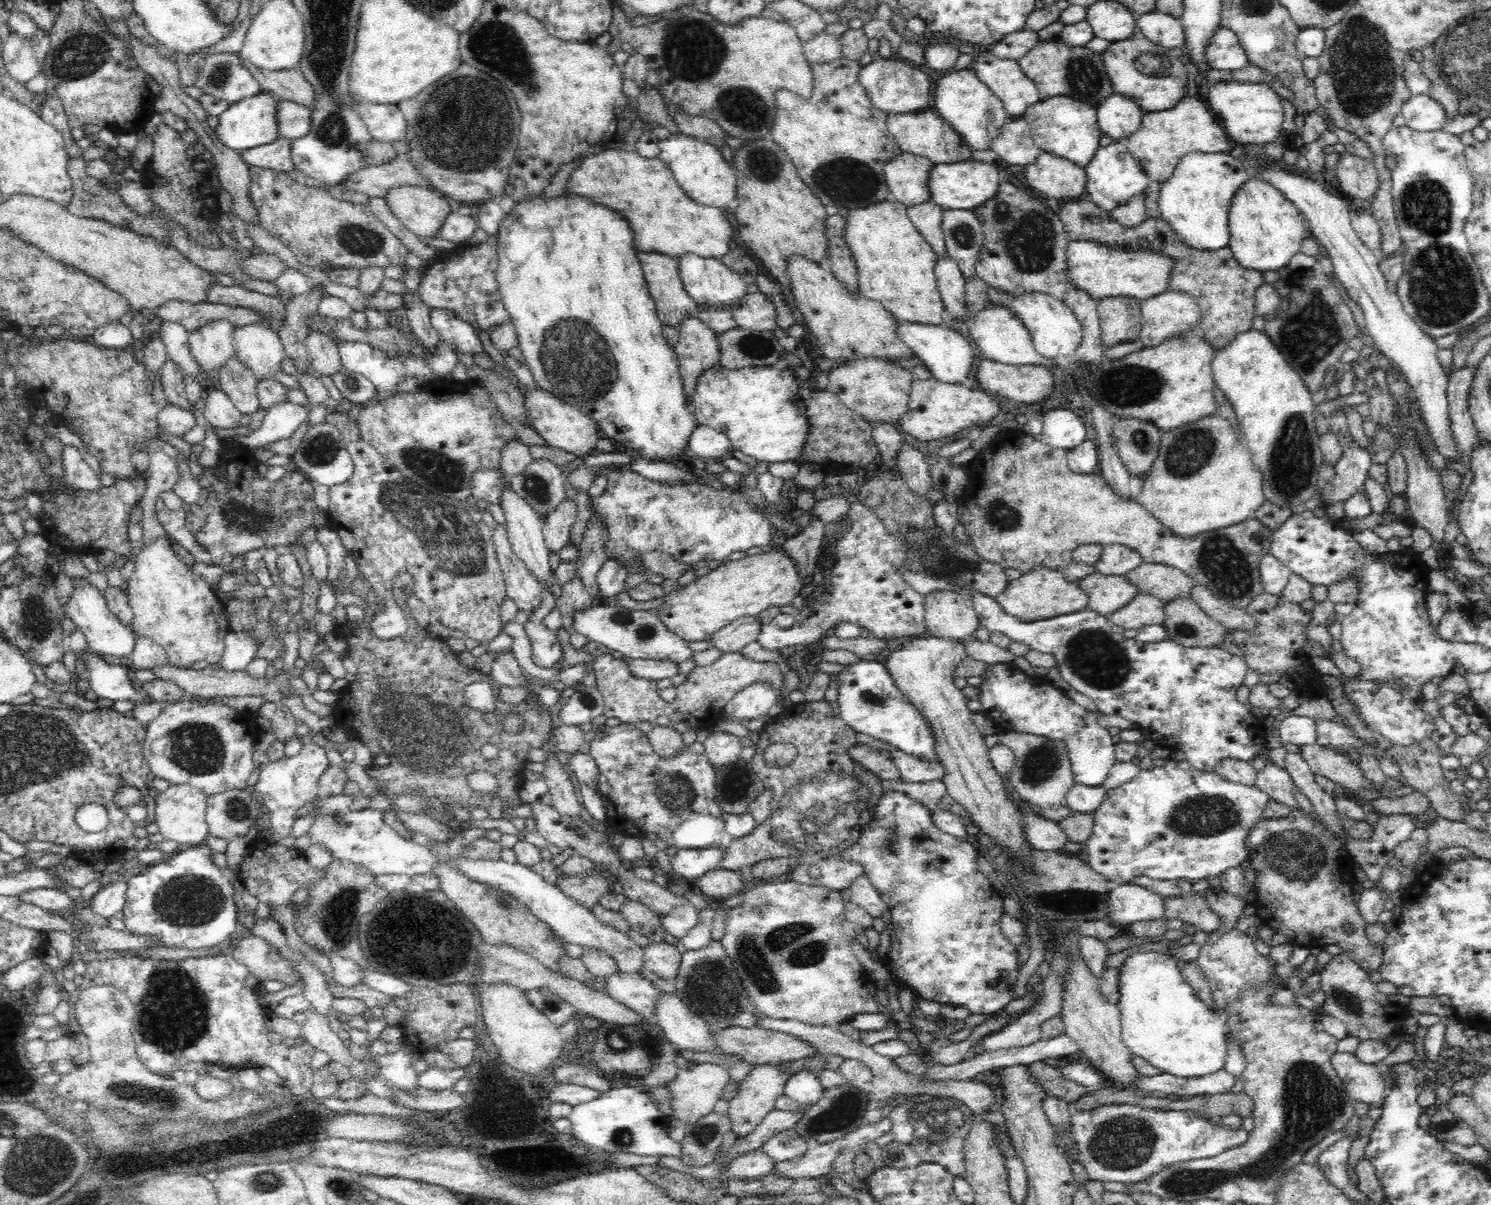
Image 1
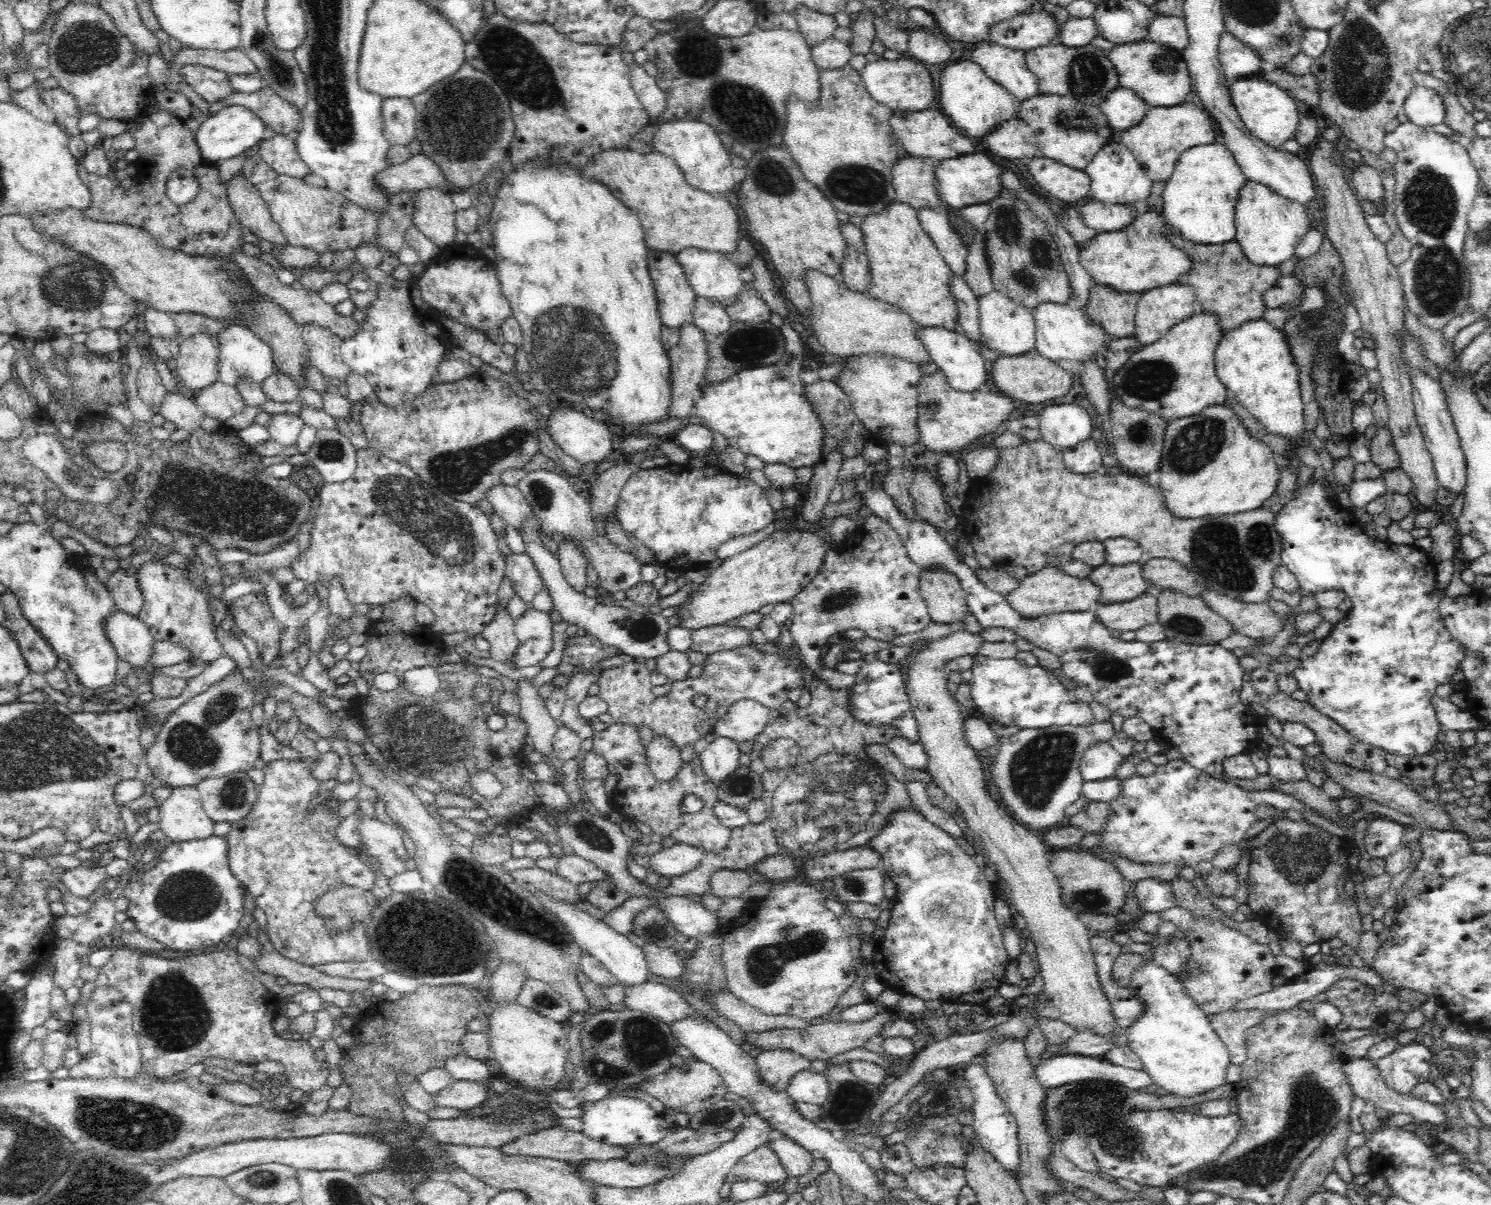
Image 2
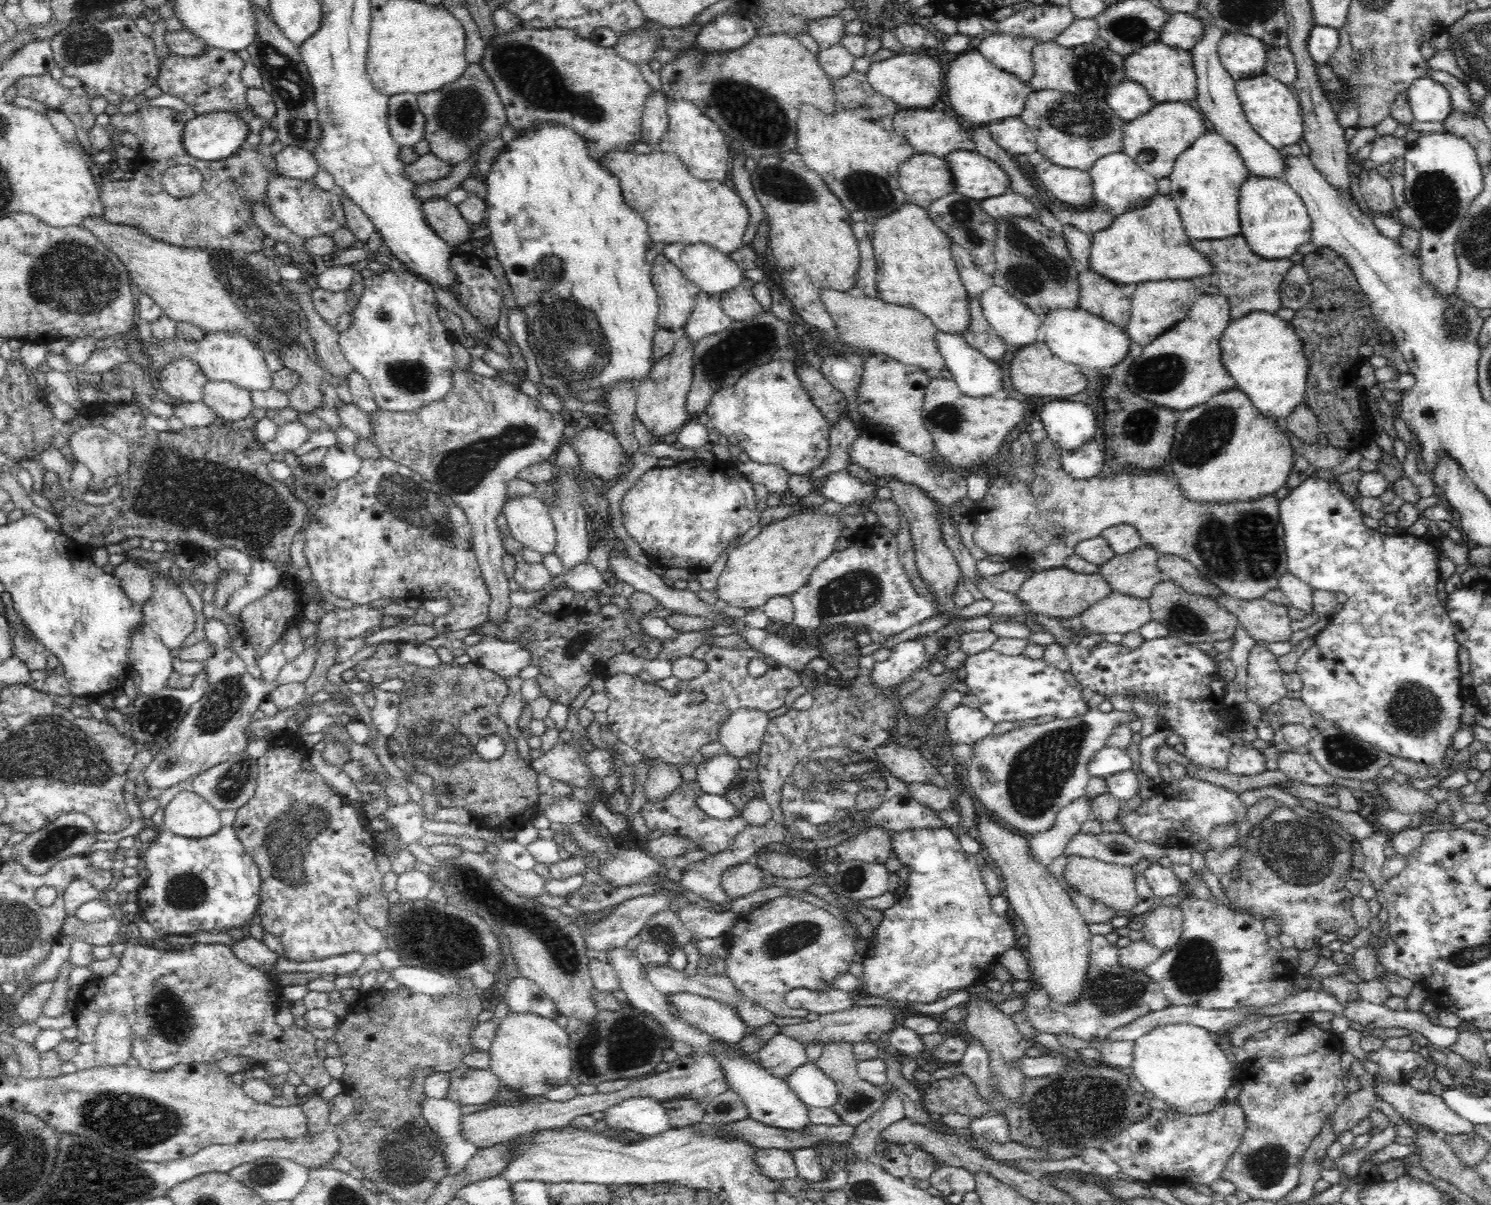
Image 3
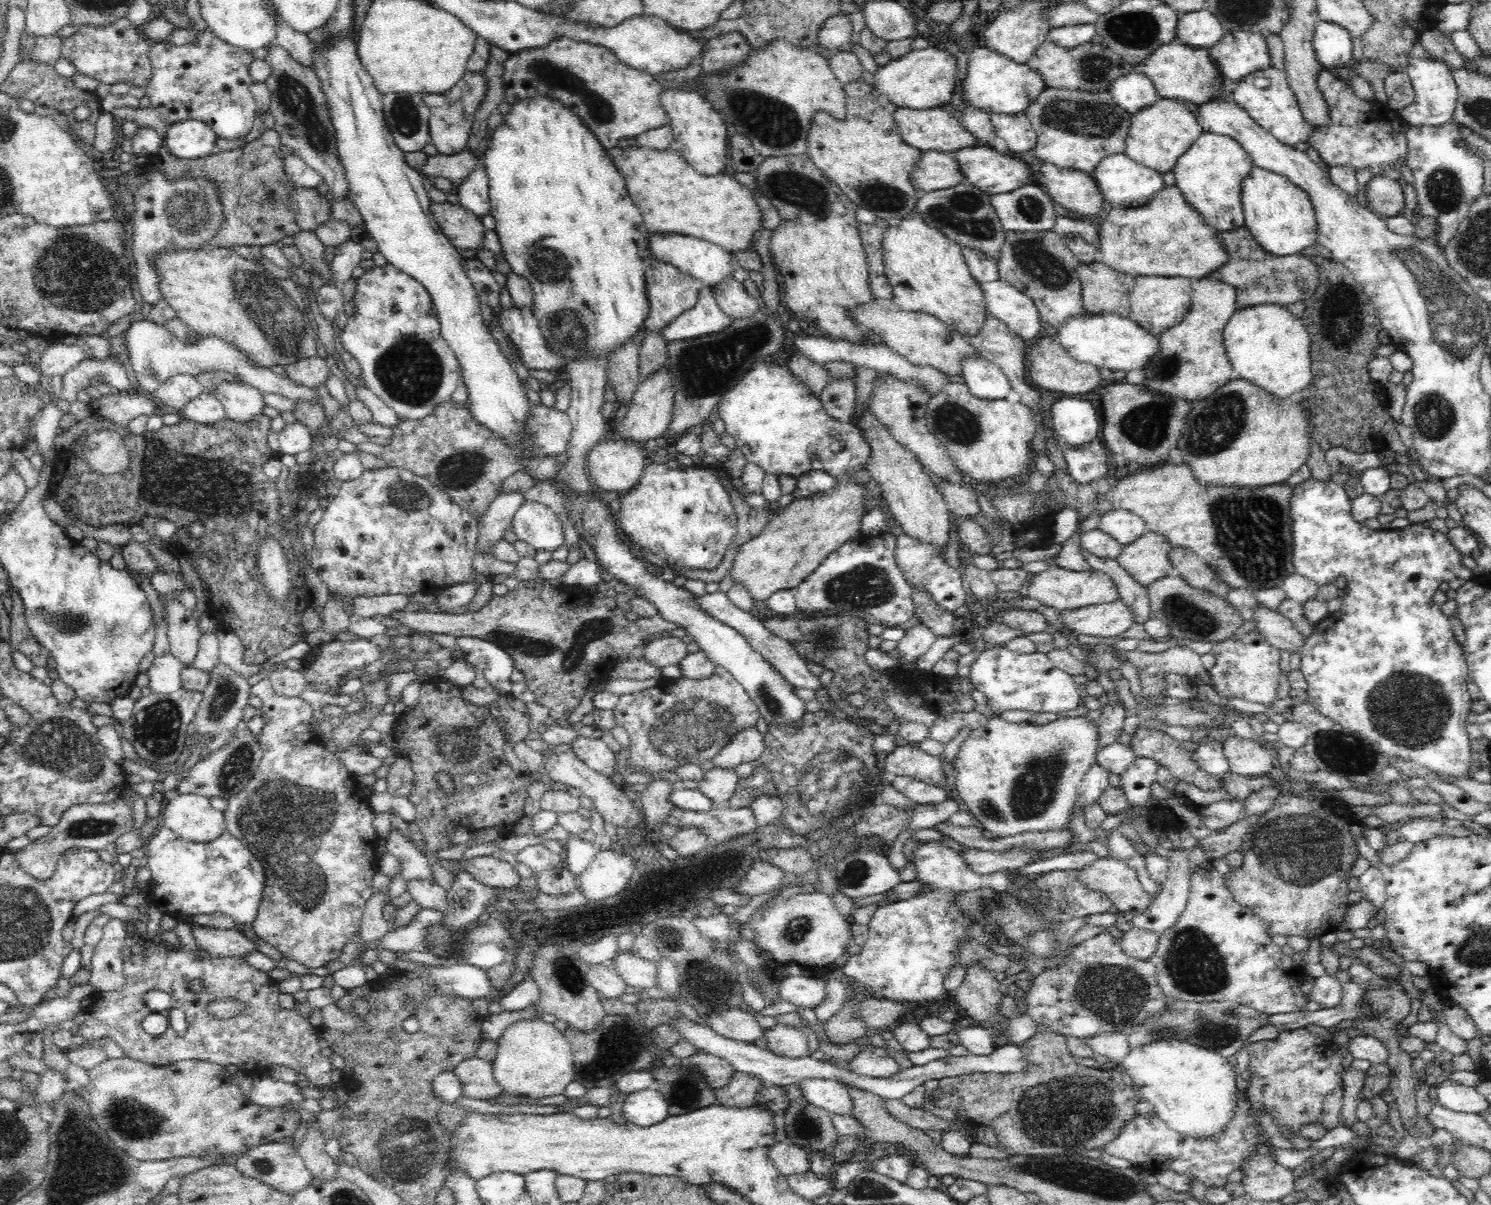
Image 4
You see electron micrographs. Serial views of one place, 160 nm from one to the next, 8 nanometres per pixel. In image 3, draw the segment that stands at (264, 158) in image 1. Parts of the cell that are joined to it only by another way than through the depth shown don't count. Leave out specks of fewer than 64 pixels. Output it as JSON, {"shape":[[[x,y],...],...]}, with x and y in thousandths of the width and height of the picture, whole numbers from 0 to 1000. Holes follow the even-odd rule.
{"shape":[[[190,120],[190,123],[184,128],[184,132],[186,145],[192,148],[209,149],[215,140],[209,127],[199,121]]]}

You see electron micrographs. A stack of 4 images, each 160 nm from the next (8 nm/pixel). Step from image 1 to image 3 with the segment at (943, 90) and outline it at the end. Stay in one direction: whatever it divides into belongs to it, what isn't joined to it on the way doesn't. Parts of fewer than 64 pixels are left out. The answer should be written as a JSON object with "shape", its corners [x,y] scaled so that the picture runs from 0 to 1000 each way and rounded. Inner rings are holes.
{"shape":[[[651,40],[637,52],[634,61],[634,73],[640,93],[651,103],[664,103],[673,98],[683,96],[687,91],[687,82],[693,76],[691,70],[687,70],[687,67],[682,66],[679,61],[668,56],[657,42]]]}

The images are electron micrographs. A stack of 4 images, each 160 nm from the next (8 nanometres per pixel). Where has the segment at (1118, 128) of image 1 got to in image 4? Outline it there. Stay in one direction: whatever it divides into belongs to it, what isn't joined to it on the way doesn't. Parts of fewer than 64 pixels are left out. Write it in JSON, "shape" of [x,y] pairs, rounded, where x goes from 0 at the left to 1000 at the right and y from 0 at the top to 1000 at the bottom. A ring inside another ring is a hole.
{"shape":[[[761,58],[746,67],[744,77],[751,90],[757,91],[759,95],[773,87],[778,81],[773,73],[773,67]]]}

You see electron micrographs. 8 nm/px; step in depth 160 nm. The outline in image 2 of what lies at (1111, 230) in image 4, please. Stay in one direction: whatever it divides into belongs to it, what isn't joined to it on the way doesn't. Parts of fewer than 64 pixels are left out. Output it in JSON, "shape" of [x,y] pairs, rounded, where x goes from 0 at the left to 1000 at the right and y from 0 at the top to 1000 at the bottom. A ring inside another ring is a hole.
{"shape":[[[767,172],[765,179],[755,189],[747,193],[739,193],[724,206],[724,216],[734,236],[748,240],[754,243],[765,243],[777,237],[789,235],[799,218],[789,204],[784,202],[781,193],[783,183],[780,175],[771,176]]]}

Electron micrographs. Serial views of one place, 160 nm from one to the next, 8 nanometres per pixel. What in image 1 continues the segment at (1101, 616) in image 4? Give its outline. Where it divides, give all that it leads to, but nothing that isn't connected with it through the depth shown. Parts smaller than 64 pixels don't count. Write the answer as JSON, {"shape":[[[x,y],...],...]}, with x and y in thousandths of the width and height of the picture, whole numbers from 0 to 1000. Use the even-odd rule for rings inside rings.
{"shape":[[[764,491],[755,503],[742,512],[742,515],[745,520],[753,520],[755,523],[763,523],[772,518],[779,519],[782,502],[775,495]]]}

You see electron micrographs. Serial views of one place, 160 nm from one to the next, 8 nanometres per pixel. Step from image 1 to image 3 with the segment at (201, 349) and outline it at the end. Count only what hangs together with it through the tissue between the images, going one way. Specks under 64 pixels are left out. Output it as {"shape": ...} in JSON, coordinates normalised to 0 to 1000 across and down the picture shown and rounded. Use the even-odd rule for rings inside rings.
{"shape":[[[118,297],[110,304],[107,315],[109,324],[115,332],[121,334],[135,333],[137,320],[140,317],[134,305],[128,297]]]}

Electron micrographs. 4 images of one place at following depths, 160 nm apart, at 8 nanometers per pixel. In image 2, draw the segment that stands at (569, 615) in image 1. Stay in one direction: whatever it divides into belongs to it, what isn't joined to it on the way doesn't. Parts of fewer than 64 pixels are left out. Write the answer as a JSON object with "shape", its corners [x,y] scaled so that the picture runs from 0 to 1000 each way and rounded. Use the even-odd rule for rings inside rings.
{"shape":[[[376,446],[378,450],[374,450],[374,458],[372,460],[374,462],[376,473],[380,484],[386,491],[391,491],[394,487],[393,483],[393,471],[394,470],[394,461],[388,457],[385,451],[380,450],[382,446]]]}

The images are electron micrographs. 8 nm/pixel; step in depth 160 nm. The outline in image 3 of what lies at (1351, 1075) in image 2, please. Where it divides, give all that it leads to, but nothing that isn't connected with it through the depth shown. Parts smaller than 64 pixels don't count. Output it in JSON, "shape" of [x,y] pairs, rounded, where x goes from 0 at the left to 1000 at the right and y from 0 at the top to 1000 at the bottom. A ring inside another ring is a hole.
{"shape":[[[926,890],[924,894],[918,894],[918,895],[921,901],[921,906],[923,906],[924,913],[927,912],[932,915],[944,931],[950,931],[960,936],[964,941],[986,941],[986,939],[989,939],[989,933],[973,921],[966,909],[953,907],[945,900],[935,899]]]}

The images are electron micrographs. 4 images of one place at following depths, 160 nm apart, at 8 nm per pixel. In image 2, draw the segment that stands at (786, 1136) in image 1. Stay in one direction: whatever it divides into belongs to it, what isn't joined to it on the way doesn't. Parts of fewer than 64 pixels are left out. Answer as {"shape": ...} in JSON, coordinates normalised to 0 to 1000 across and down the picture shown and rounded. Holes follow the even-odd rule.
{"shape":[[[521,941],[515,948],[515,951],[519,954],[529,976],[533,978],[543,973],[547,960],[531,944]]]}

